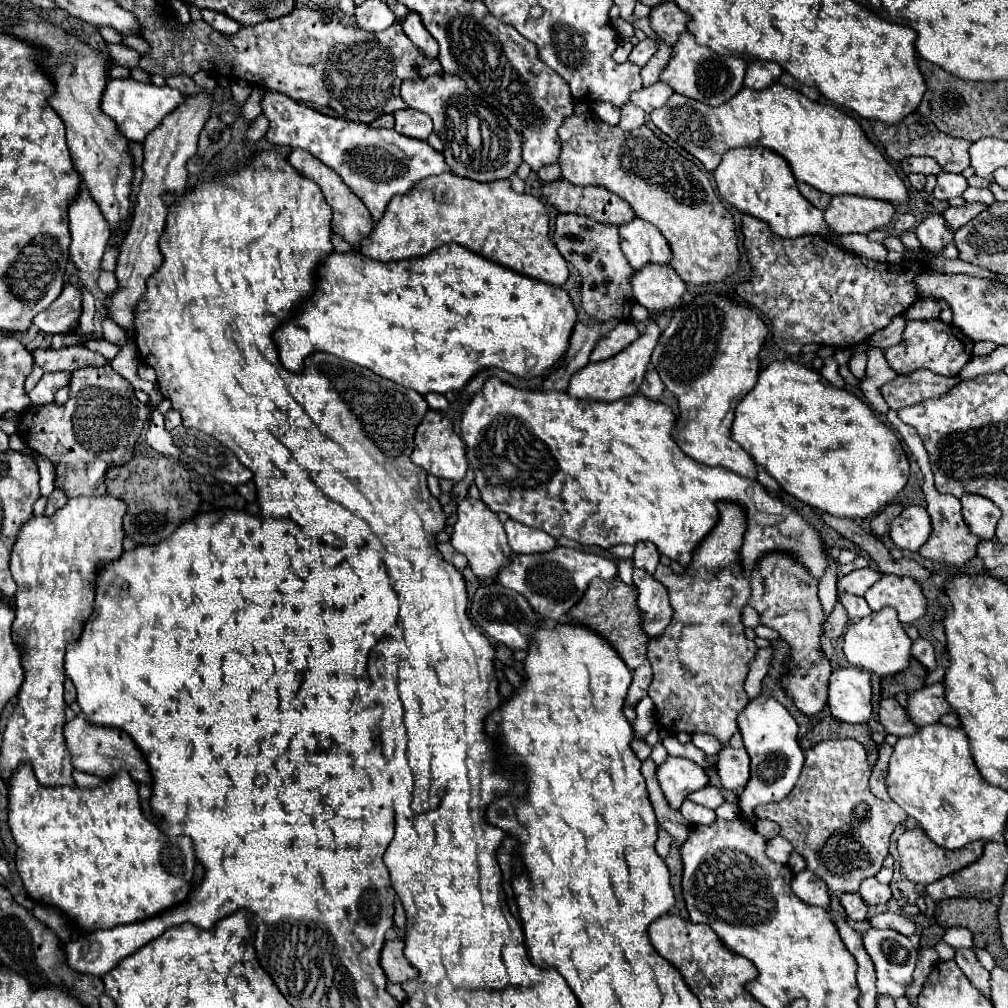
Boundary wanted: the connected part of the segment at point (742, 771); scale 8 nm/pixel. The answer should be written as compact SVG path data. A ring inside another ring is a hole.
M725 746L719 754L717 754L717 774L721 778L721 784L725 790L731 792L741 792L741 788L745 788L745 784L749 782L751 776L751 768L749 768L751 760L749 754L745 752L745 748L731 748Z

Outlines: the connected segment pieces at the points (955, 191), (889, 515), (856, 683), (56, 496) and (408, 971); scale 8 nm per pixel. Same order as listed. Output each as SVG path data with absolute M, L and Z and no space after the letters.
M941 172L937 176L937 186L935 186L933 194L935 194L937 200L949 200L949 198L955 198L955 196L963 196L967 186L969 184L967 184L967 180L961 174Z
M889 504L883 512L879 512L873 520L871 520L871 534L875 538L881 538L889 532L889 522L893 522L893 518L903 510L901 504Z
M839 668L829 680L829 710L849 724L867 724L873 714L871 674L861 668Z
M55 488L55 490L53 490L53 494L47 498L45 516L53 516L53 514L55 514L55 510L63 508L63 504L65 504L67 500L69 500L69 498L65 496L65 492L63 492L63 490L59 490L59 488Z
M389 940L381 950L381 966L385 970L387 980L391 982L405 982L417 978L417 968L413 968L403 956L403 940Z

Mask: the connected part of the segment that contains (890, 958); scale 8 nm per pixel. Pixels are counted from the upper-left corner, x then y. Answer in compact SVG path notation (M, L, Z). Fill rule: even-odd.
M869 928L863 934L863 946L875 964L877 994L891 996L893 1000L905 996L913 982L913 970L917 964L917 948L911 940L893 930ZM899 948L907 950L907 960L903 964L895 960L895 950Z

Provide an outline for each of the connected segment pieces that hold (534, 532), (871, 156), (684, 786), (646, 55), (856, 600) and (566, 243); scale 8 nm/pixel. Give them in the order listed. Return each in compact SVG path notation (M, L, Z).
M507 520L505 522L505 532L507 532L507 540L509 546L515 554L533 554L533 552L549 552L553 550L557 544L553 540L553 536L537 530L537 528L529 528L523 526L517 520Z
M779 82L761 92L741 88L737 96L717 108L673 94L663 108L651 114L651 120L711 172L719 166L723 152L735 146L763 146L781 154L799 182L819 188L829 196L859 194L899 206L909 206L911 202L907 186L895 168L867 140L851 116L829 104L813 102Z
M667 756L667 760L657 768L657 778L673 808L679 808L689 792L701 790L709 782L701 766L679 756Z
M647 38L647 40L639 42L639 44L631 50L629 60L631 60L633 64L637 64L637 66L645 66L645 64L651 60L651 56L657 52L657 48L659 48L659 40Z
M839 592L837 600L839 600L839 604L843 604L849 622L857 622L857 620L861 620L861 618L871 614L869 604L861 596L853 596L849 592Z
M559 214L555 222L553 242L561 256L581 274L583 310L597 322L631 322L631 306L635 304L635 300L631 296L633 290L629 284L629 276L633 274L633 268L621 252L621 238L617 226L601 224L587 216Z

